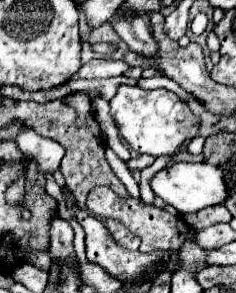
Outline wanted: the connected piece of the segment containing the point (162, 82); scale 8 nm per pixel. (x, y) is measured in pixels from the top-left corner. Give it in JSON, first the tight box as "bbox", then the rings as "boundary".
{"bbox":[137,76,196,101],"boundary":[[[155,76],[151,78],[140,78],[138,80],[137,85],[146,90],[153,90],[157,88],[165,88],[170,90],[178,95],[180,99],[187,101],[188,99],[196,100],[190,93],[188,93],[185,89],[182,89],[180,85],[176,82],[172,81],[166,76]]]}

